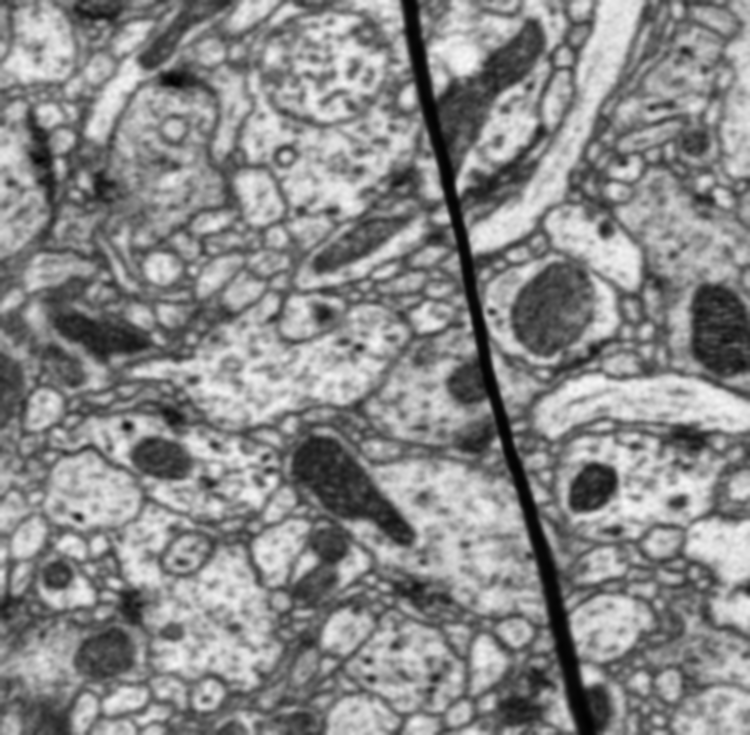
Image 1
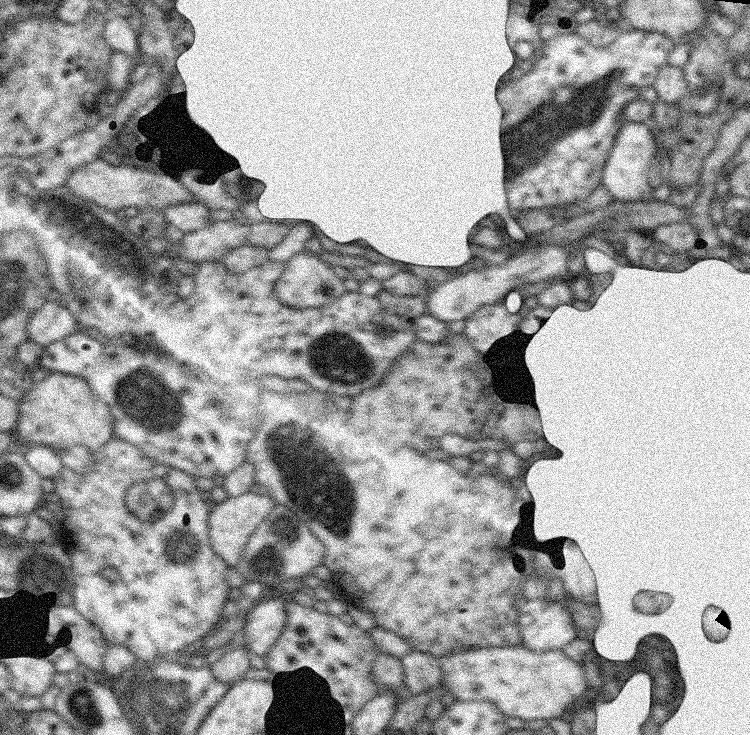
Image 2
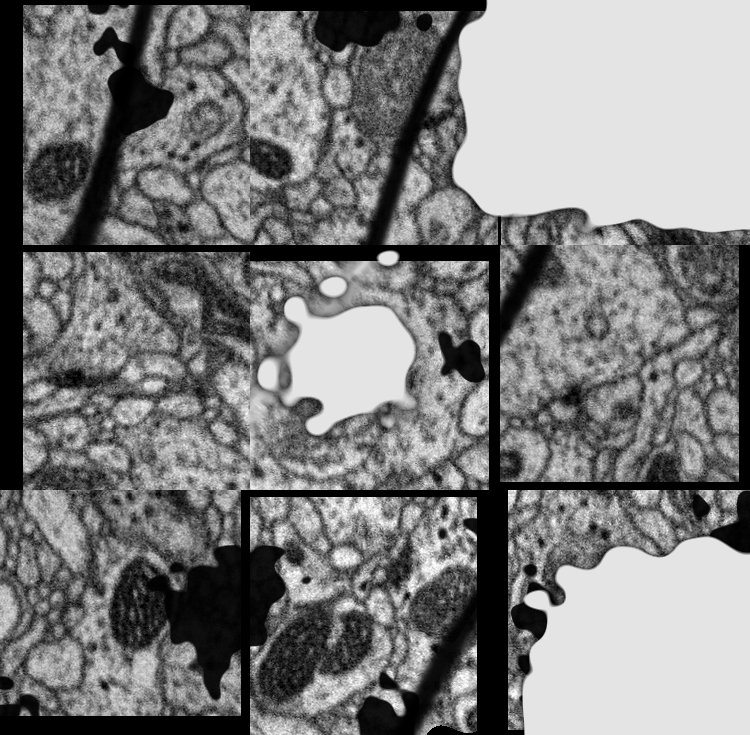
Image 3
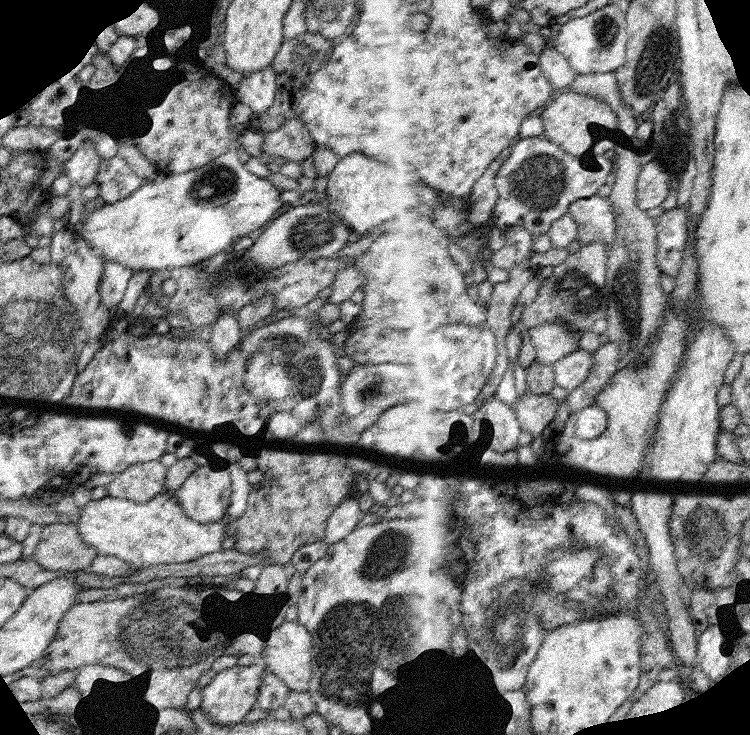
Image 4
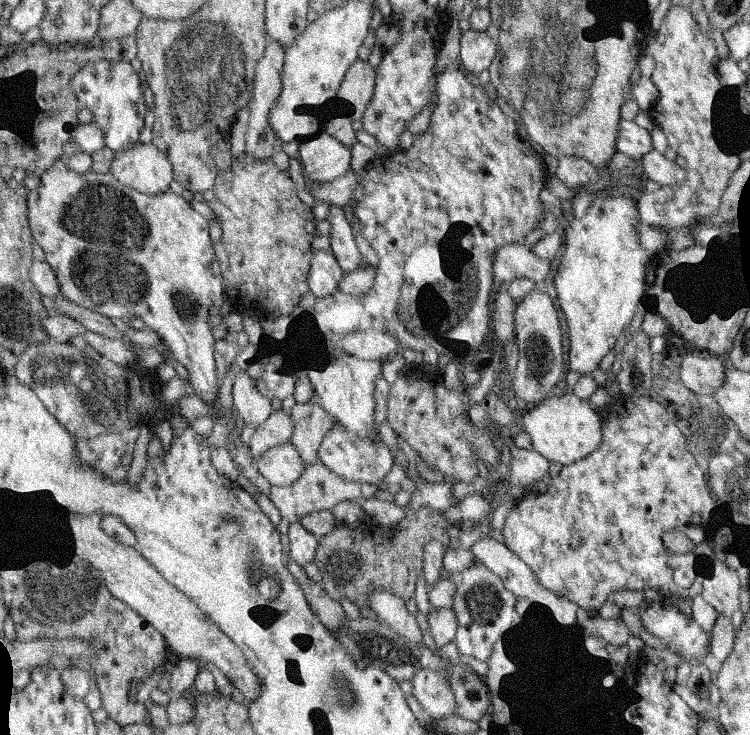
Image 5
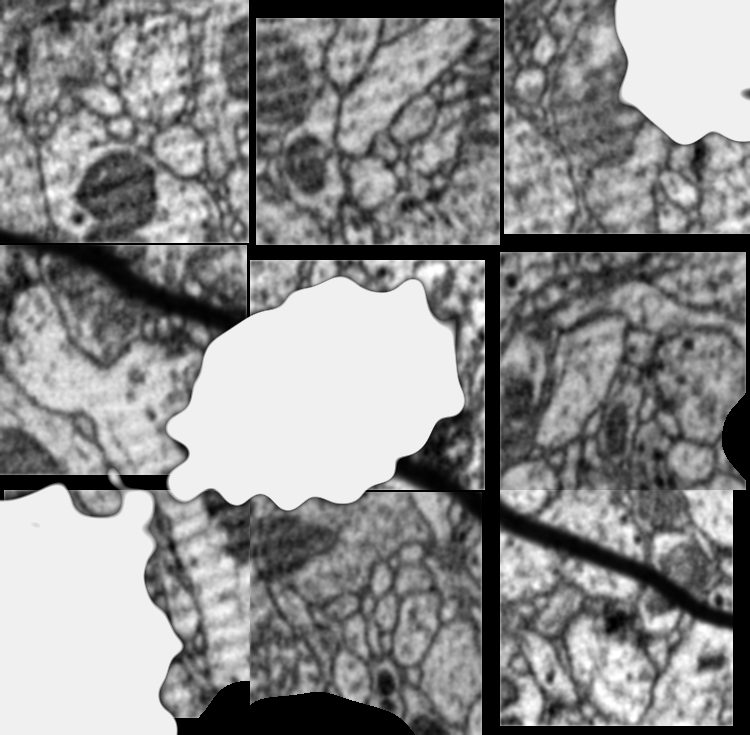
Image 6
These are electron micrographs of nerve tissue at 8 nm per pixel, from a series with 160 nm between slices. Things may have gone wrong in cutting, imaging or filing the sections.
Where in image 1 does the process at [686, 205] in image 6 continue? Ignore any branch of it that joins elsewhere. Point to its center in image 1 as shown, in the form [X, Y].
[607, 563]

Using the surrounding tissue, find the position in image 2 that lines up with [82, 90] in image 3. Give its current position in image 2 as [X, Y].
[396, 533]

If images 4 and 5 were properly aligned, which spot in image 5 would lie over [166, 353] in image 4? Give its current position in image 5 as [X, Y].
[492, 192]

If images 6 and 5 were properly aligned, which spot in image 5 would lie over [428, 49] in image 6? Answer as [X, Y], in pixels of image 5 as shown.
[359, 16]

